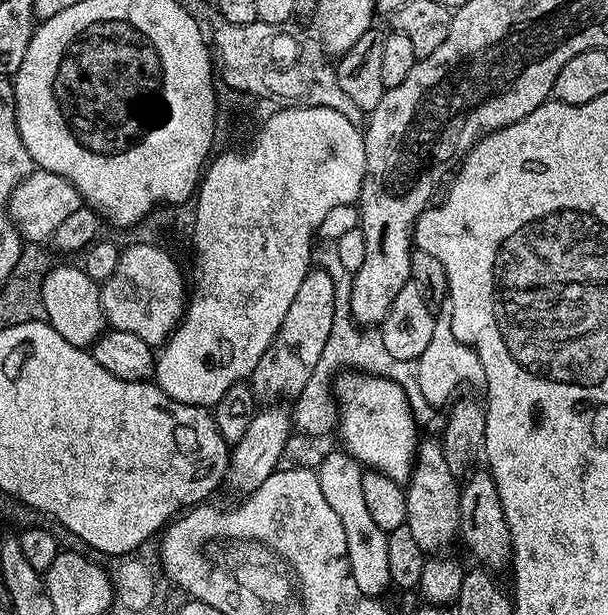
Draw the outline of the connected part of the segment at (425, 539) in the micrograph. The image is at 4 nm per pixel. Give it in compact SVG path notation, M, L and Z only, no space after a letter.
M422 441L417 447L417 458L413 462L413 474L405 486L405 499L407 500L407 520L405 525L411 528L411 536L415 536L419 548L425 550L426 555L437 556L448 548L452 542L456 543L459 538L461 525L459 524L459 496L461 488L459 480L451 472L447 460L443 457L443 448L440 441Z

